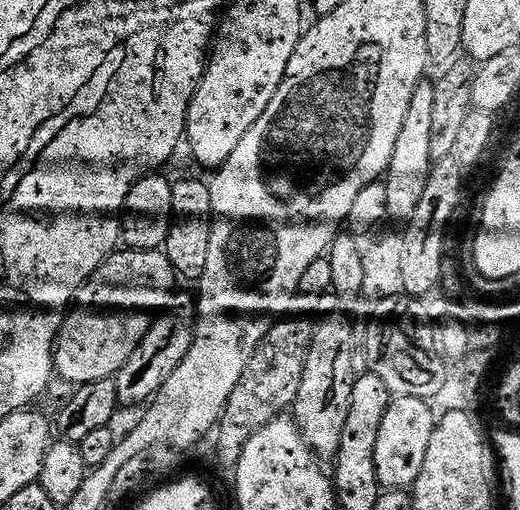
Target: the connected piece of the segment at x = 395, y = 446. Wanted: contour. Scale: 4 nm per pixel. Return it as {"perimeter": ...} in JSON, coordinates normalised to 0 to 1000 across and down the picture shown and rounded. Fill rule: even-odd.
{"perimeter":[[[762,776],[754,780],[752,792],[748,792],[742,804],[740,818],[737,818],[737,827],[733,827],[719,880],[723,929],[735,957],[742,961],[781,961],[796,953],[798,943],[810,927],[810,920],[813,920],[821,880],[825,880],[825,869],[829,869],[840,827],[840,814],[833,810],[829,796],[831,792],[819,782],[787,776]]]}

